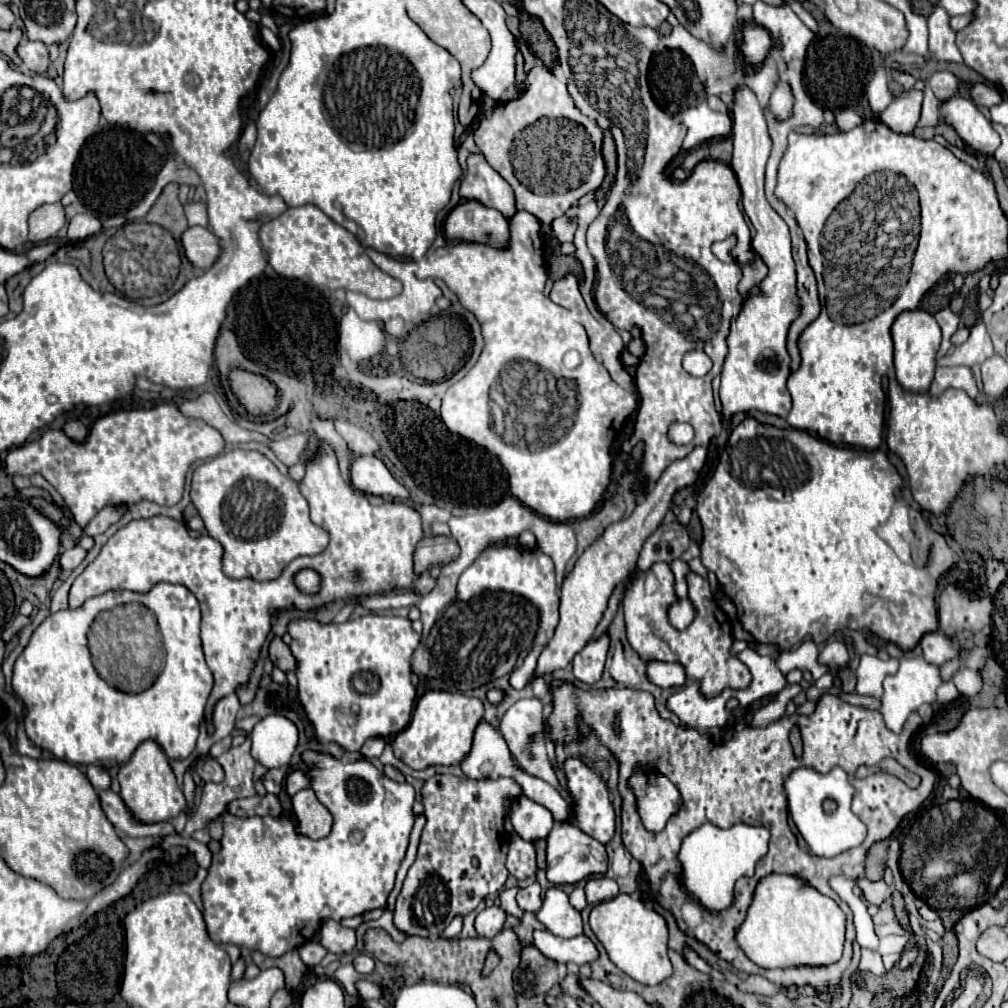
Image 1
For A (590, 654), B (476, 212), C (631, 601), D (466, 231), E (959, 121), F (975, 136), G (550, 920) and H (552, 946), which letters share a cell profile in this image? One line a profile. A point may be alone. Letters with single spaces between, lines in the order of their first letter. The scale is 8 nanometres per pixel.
A
B D
C
E F
G
H

